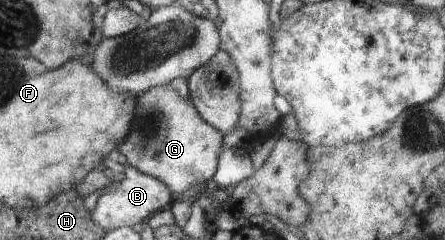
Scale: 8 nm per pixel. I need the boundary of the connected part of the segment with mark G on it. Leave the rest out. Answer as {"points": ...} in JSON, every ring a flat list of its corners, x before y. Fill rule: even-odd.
{"points":[[173,87,152,89,138,98,136,112,129,134,116,147,126,156,126,164,160,179,179,197,188,188,212,182,224,134,207,123,189,96,184,97],[144,126,148,126,146,134]]}

